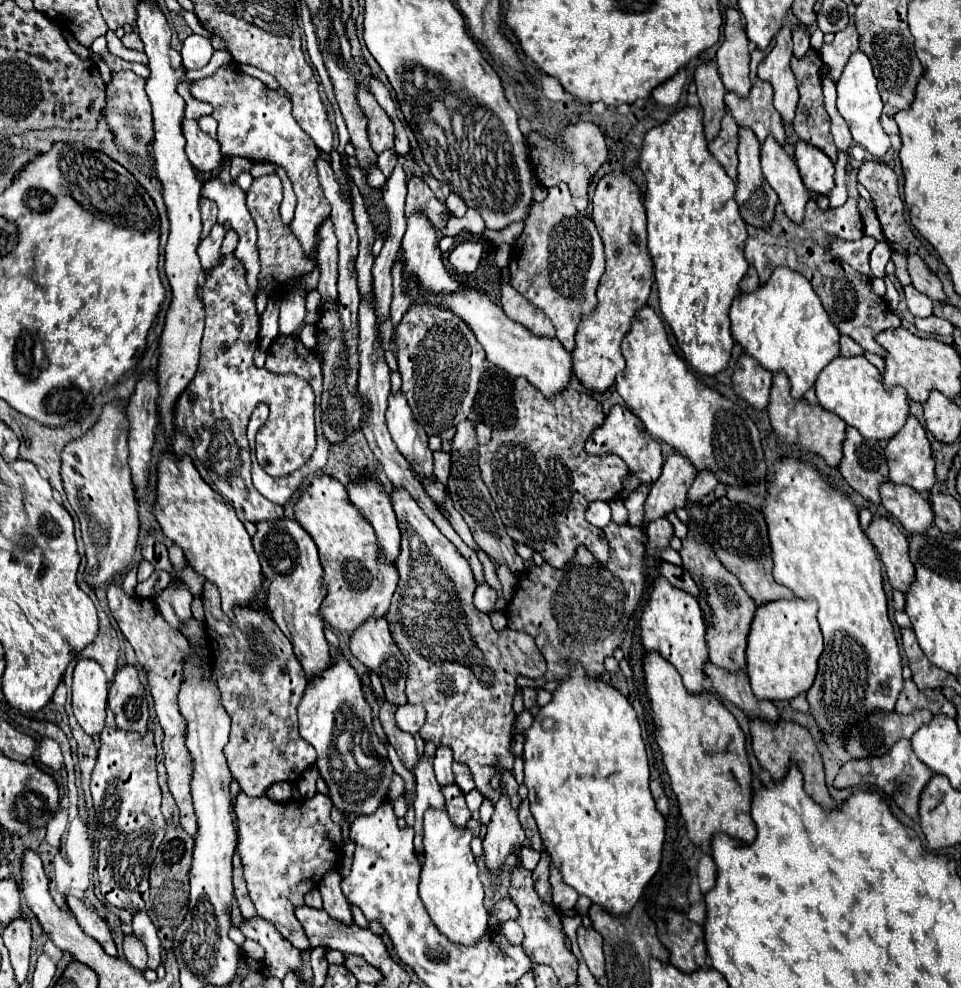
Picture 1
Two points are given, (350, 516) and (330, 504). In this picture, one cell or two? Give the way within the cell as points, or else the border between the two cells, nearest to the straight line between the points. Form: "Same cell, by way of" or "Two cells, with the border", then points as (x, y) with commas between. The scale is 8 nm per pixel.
Same cell, by way of (342, 506)

